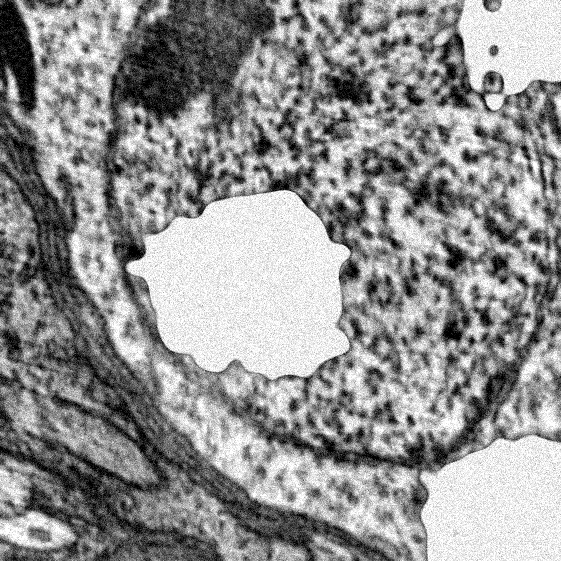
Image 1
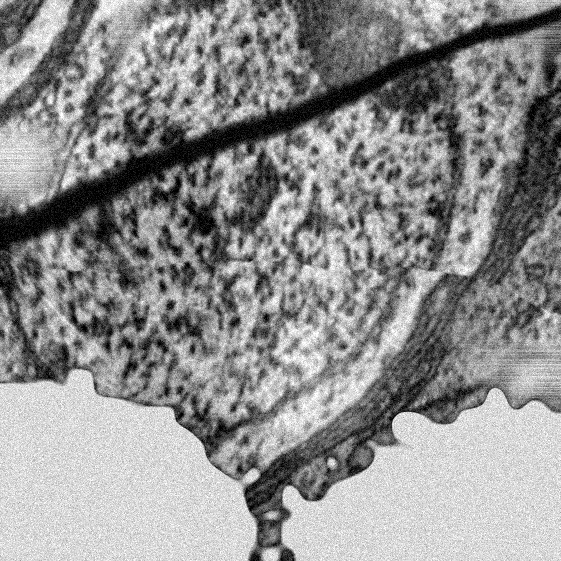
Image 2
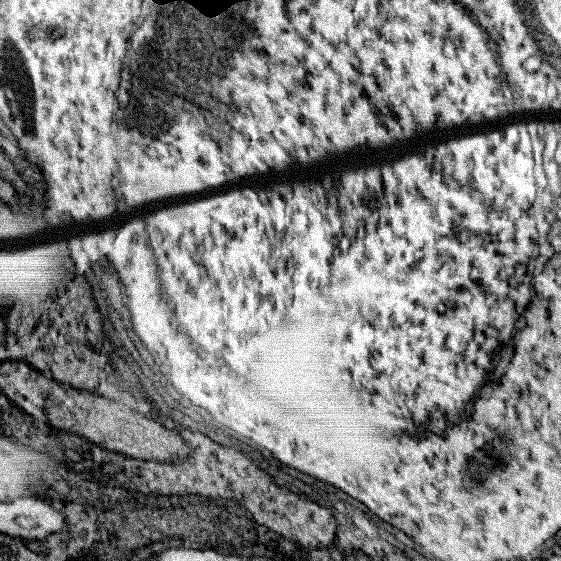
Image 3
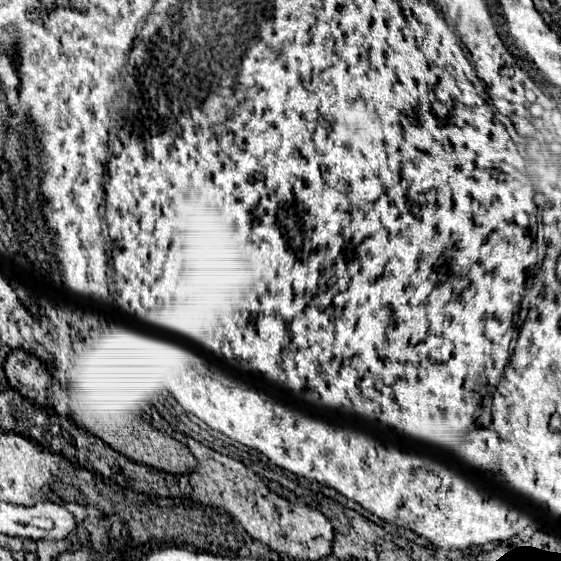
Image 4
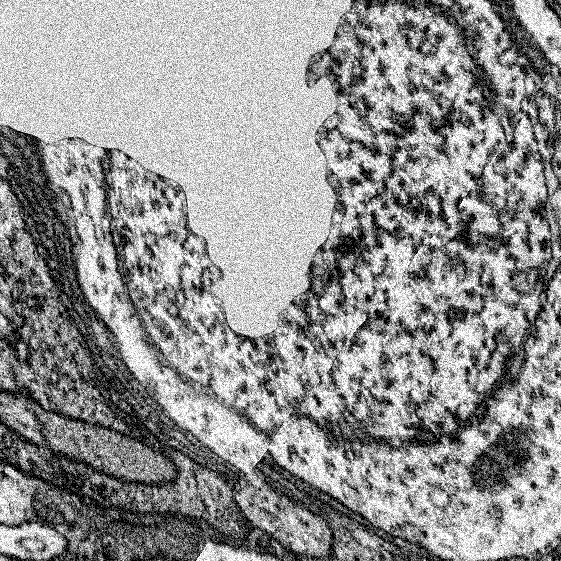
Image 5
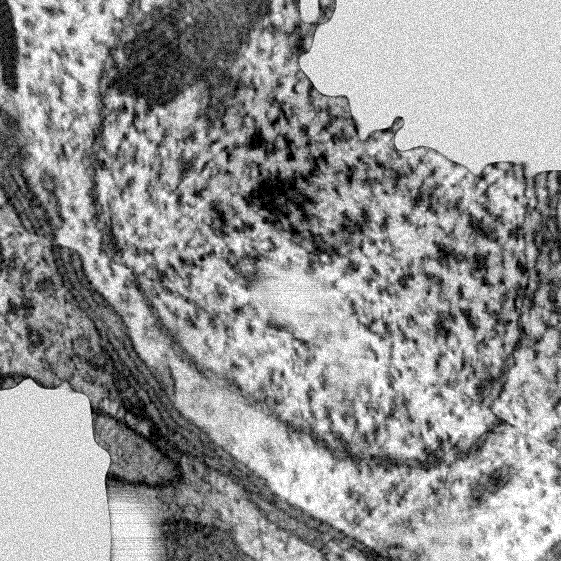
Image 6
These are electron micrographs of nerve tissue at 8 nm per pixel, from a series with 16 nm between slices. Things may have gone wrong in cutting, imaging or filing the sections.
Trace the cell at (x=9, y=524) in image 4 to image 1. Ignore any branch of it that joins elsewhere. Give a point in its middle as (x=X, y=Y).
(x=36, y=529)

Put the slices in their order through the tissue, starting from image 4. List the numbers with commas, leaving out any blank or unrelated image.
4, 2, 5, 3, 6, 1

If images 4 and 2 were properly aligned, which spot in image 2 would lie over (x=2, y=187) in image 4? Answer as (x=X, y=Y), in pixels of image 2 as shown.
(x=557, y=156)

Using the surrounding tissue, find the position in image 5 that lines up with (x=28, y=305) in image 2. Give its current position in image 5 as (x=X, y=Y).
(x=527, y=296)

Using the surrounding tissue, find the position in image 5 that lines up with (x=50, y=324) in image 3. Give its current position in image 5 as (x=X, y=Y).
(x=43, y=361)

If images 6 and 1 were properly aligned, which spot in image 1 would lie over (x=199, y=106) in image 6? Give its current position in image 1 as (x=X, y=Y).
(x=206, y=117)

